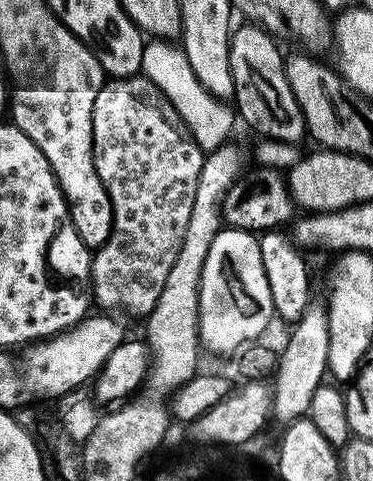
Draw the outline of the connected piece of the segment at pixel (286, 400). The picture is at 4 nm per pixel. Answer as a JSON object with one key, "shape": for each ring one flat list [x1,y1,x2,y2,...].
{"shape":[[318,304,308,306,303,317,298,319,294,326,295,331,292,332,287,347,282,347,279,365,273,375,273,418,283,422,282,424,295,422,308,413,314,393,328,373,329,328,326,309]]}

